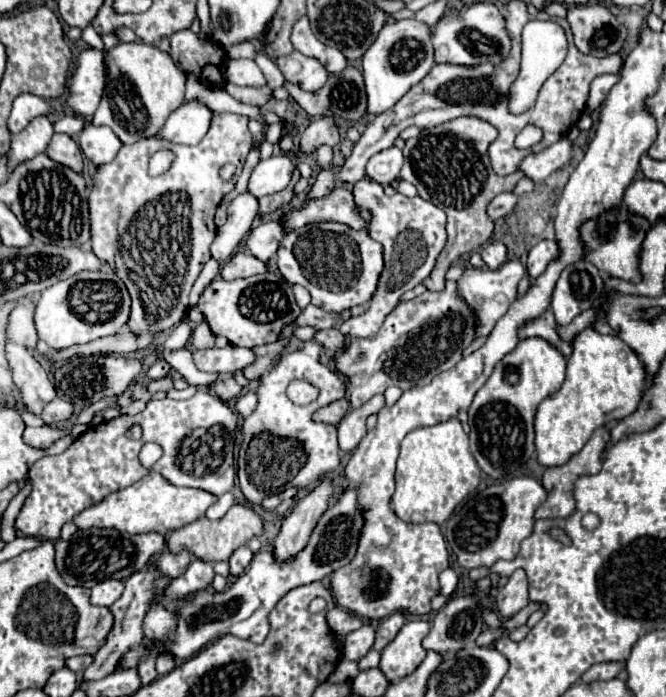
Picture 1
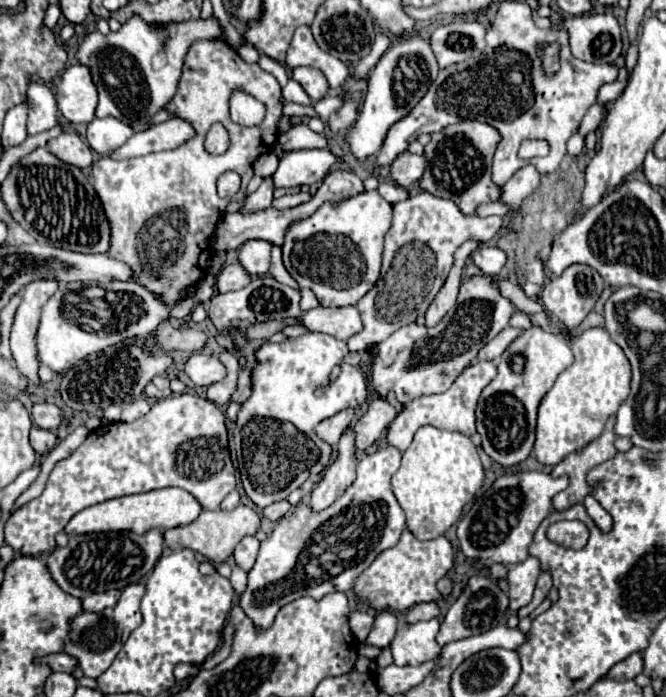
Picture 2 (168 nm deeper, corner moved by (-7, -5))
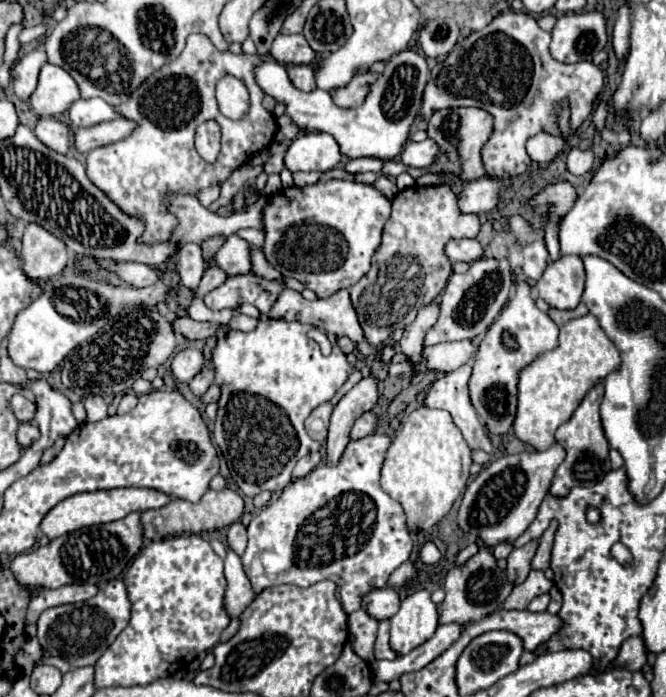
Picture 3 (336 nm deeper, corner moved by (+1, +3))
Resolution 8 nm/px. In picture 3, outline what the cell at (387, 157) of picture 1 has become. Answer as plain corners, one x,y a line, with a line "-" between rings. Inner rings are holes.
426,138
424,142
408,142
400,154
400,162
412,168
426,168
436,156
436,142

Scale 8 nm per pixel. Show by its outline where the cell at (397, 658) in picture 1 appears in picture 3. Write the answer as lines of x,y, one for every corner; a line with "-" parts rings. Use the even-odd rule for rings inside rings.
418,590
410,594
396,616
390,620
390,646
404,656
416,646
424,644
438,626
438,610
430,600
430,592

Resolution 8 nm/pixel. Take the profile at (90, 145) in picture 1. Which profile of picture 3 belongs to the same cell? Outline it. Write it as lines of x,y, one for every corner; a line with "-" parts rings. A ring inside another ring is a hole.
96,98
96,100
76,100
76,104
70,106
70,124
74,128
90,128
94,124
100,122
108,122
108,120
116,120
120,118
120,114
114,110
114,106
110,106
108,102

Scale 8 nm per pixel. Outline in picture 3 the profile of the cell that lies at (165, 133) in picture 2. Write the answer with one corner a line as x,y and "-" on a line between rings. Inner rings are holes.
118,118
104,124
96,124
92,128
78,128
74,130
74,146
78,152
90,152
94,148
108,146
112,142
128,138
136,130
136,122

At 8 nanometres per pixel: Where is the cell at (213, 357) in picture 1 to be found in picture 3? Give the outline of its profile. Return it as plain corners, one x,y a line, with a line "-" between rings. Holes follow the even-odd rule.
196,348
180,350
172,358
170,368
172,368
172,374
180,382
190,382
204,368
204,354
202,354
202,350
196,350

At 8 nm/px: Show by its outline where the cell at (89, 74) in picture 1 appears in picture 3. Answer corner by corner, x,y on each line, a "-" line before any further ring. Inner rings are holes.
44,64
44,68
40,70
40,80
38,80
38,88
36,92
30,96
30,108
40,114
40,116
58,116
62,112
66,112
70,108
72,102
80,100
80,88
74,82
74,78
60,66
54,64

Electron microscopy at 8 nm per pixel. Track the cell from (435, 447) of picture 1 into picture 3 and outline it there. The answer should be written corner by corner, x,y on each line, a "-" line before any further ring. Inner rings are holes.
418,408
402,422
402,430
392,440
380,482
384,492
402,504
410,532
430,530
450,512
454,500
464,492
470,466
470,448
448,412

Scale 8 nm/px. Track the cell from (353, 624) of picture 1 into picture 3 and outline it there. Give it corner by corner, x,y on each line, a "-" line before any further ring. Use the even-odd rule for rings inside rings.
362,608
348,614
348,628
356,636
356,642
353,644
353,650
362,660
371,663
375,660
374,644
376,640
376,630
378,624
372,620

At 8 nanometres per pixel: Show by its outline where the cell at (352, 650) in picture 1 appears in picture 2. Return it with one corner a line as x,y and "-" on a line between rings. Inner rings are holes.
382,610
376,614
374,626
370,636
366,638
366,644
378,646
378,648
386,648
390,646
390,642
396,636
396,628
398,628
398,616
392,610

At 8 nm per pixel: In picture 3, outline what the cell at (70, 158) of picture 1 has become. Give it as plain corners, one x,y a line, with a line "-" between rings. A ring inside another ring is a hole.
40,118
36,128
34,128
34,134
42,144
52,148
54,152
68,154
68,150
70,150
70,130
64,122
60,122
56,118

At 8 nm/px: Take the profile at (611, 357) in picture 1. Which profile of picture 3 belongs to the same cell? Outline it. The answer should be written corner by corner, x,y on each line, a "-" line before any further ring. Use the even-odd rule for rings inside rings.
592,314
564,324
560,328
558,342
558,348
542,354
528,368
524,368
518,380
514,434
534,450
548,450
554,444
554,432
560,424
572,418
572,412
576,412
588,390
594,384
604,382
608,374
618,372
622,364
616,346
606,338

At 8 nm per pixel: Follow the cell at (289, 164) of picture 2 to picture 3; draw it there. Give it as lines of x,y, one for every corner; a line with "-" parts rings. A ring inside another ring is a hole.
306,132
294,138
284,154
284,166
290,172
326,172
342,160
336,140
324,132

